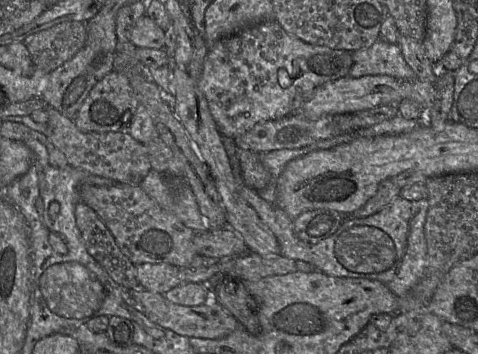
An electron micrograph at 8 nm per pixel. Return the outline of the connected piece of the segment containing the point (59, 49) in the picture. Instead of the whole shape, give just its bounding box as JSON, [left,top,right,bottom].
[23,21,86,73]

